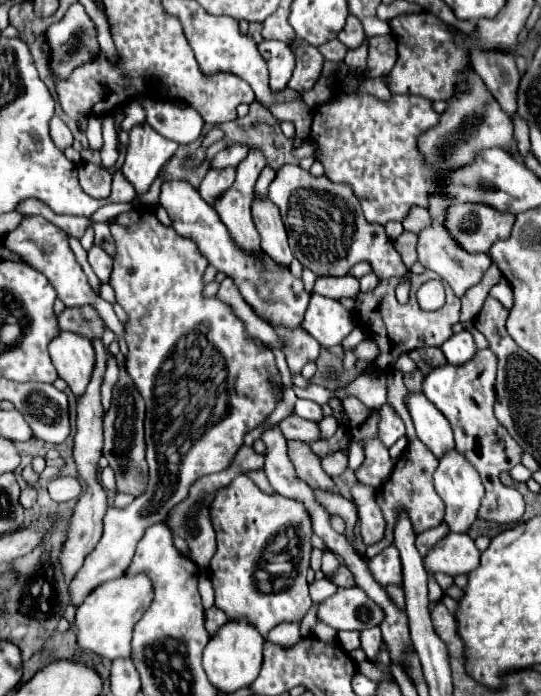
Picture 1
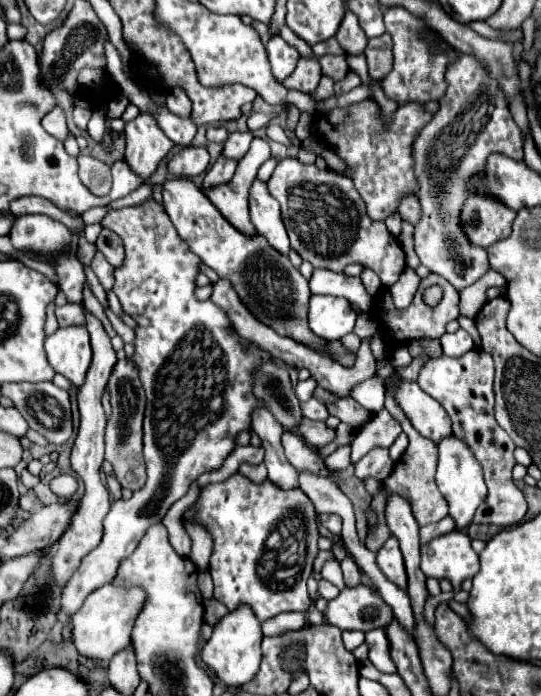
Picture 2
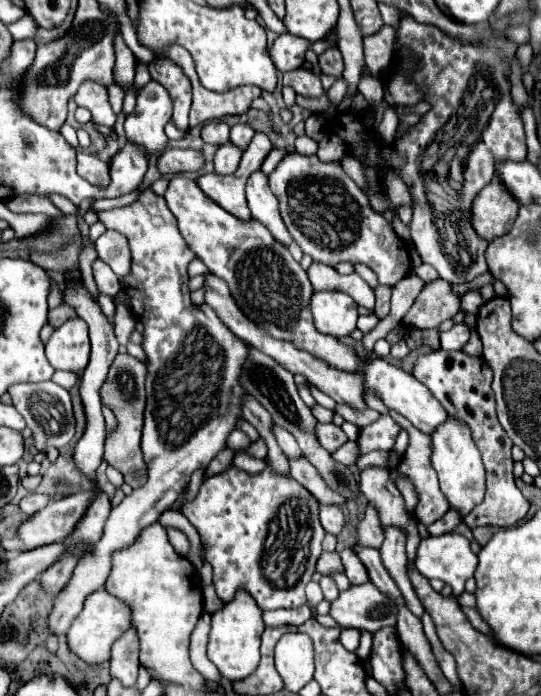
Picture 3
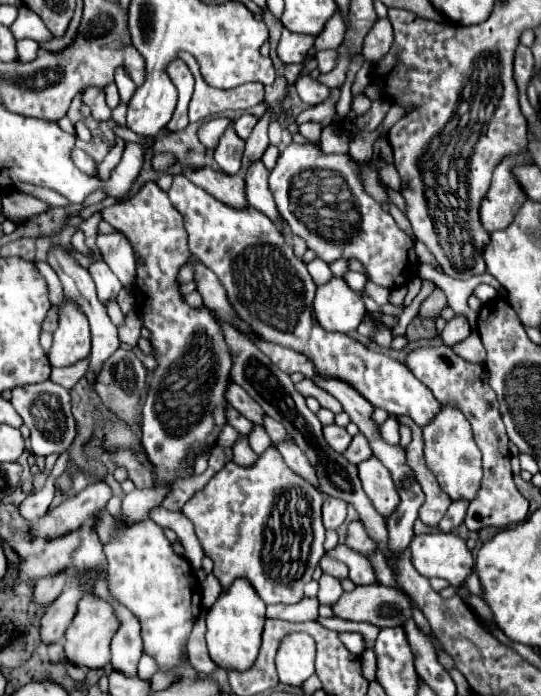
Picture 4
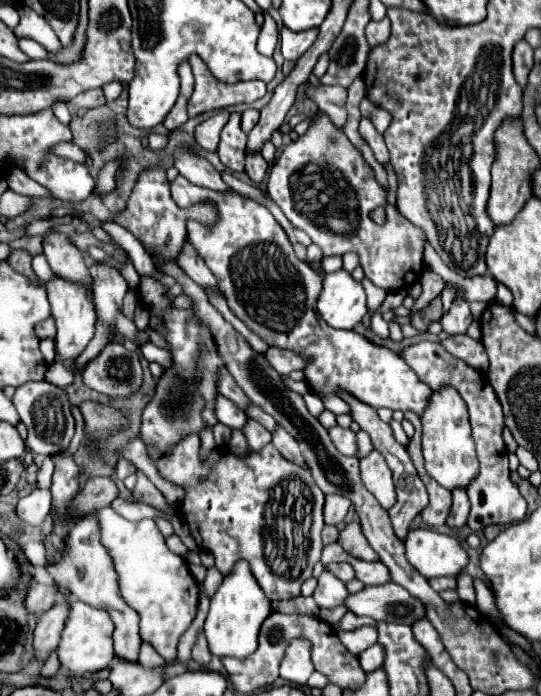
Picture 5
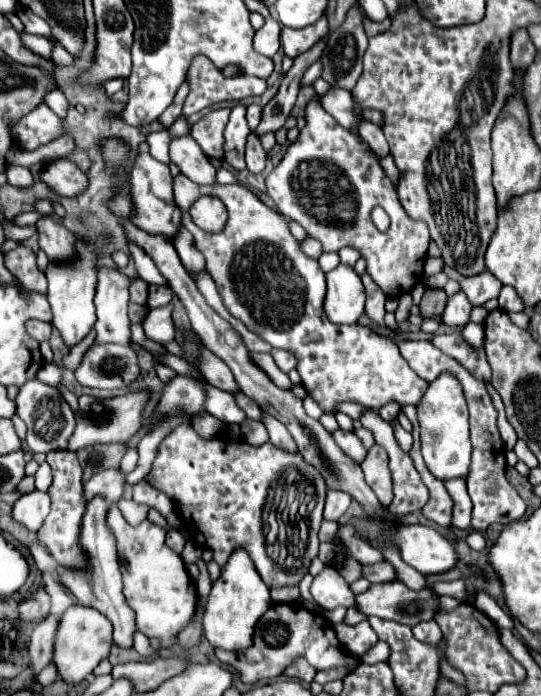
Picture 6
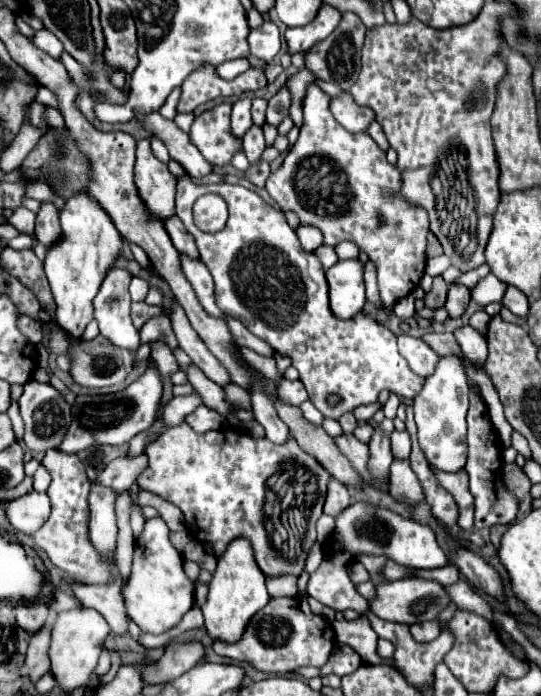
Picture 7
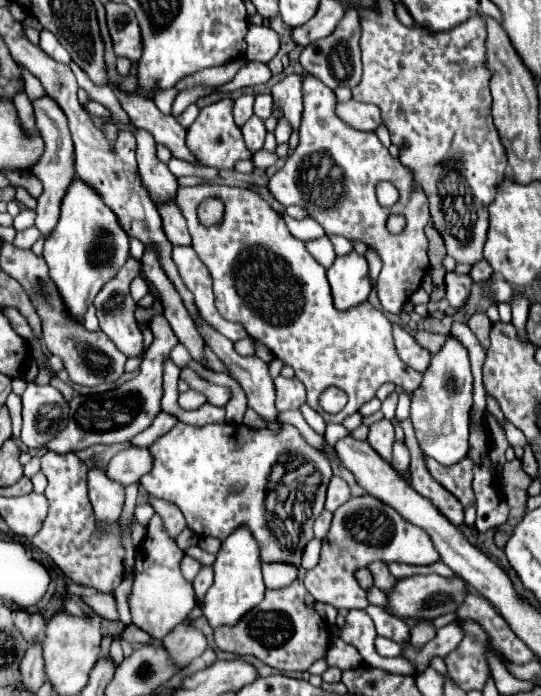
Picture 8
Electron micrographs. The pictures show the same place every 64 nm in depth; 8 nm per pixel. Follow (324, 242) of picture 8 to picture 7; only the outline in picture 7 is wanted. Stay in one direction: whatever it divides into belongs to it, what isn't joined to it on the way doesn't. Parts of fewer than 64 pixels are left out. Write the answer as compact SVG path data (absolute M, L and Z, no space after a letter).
M320 246L320 248L316 250L316 256L320 258L320 262L322 262L324 270L332 268L332 266L338 262L338 256L336 256L336 252L334 252L332 248L326 248L326 246Z

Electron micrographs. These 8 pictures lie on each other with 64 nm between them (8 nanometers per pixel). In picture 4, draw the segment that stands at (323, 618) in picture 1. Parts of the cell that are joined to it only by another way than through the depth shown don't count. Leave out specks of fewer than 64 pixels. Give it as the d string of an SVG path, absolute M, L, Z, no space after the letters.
M380 584L356 586L352 592L344 592L336 604L332 604L334 616L350 622L370 622L378 628L402 626L402 620L410 616L410 600L398 588L382 588Z

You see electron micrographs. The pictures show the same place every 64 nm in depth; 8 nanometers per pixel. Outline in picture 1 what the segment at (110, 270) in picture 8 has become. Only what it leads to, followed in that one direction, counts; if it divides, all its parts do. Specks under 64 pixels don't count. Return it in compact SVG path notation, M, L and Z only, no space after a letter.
M62 332L52 340L50 356L58 376L70 386L74 396L80 398L86 392L96 364L90 340L82 340L82 336L74 336L72 332Z

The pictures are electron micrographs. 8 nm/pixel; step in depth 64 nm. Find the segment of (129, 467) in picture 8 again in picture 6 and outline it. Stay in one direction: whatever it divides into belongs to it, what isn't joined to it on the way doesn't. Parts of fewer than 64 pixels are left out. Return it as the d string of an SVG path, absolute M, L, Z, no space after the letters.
M102 470L98 474L94 474L86 484L84 484L84 498L86 502L90 502L92 498L100 496L104 498L108 504L116 502L126 486L126 476L120 474L120 470Z

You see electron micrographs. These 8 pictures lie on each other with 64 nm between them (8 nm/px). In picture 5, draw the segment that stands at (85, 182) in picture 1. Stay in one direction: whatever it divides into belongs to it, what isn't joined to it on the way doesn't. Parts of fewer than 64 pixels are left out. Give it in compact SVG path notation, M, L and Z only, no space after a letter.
M62 142L54 148L54 154L56 156L64 156L64 158L70 158L78 164L86 164L86 154L74 144L74 142Z

